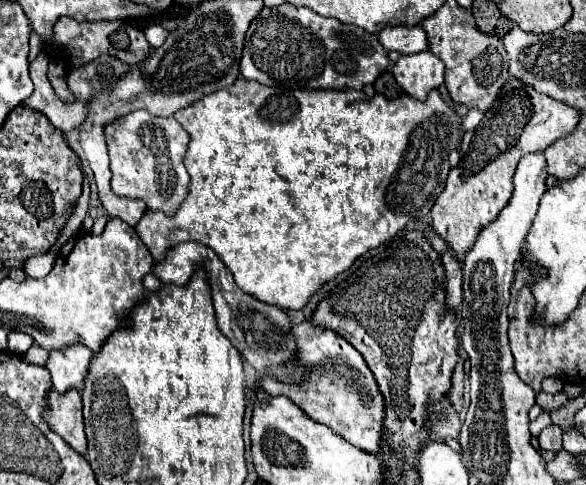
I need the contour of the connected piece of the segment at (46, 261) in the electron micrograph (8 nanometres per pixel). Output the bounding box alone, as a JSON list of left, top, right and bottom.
[25,252,55,278]

